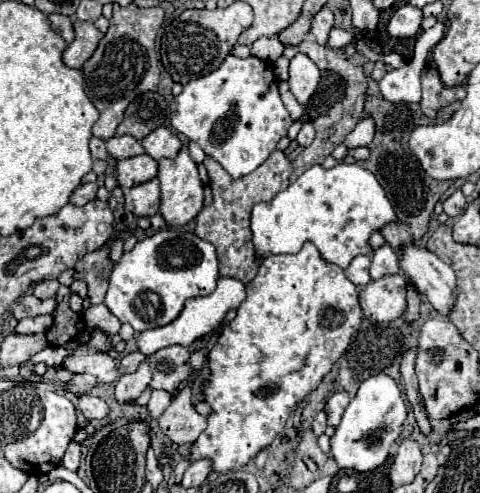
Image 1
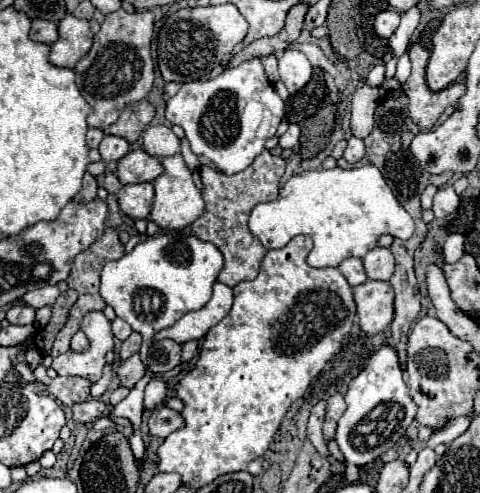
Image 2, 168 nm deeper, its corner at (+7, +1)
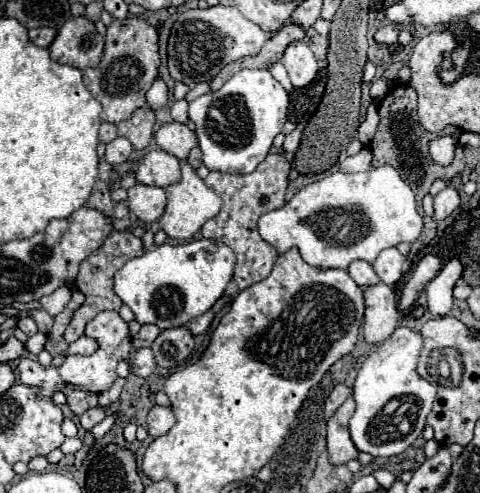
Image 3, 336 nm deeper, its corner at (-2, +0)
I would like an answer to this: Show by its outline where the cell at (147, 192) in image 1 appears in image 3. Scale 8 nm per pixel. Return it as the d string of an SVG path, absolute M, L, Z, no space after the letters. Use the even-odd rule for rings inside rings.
M135 184L133 188L129 188L127 206L139 220L151 224L159 220L165 210L165 190L159 186Z

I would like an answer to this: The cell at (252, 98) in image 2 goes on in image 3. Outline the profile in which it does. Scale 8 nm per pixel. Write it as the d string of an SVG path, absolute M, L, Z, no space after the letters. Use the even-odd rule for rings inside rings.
M267 68L241 70L217 92L203 94L189 102L189 118L197 128L203 164L209 170L229 174L251 174L265 160L273 138L287 122L289 94Z

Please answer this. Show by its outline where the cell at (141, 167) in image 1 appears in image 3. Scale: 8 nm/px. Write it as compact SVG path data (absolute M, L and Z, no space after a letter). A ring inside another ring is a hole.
M151 150L143 156L143 160L137 166L135 174L137 182L149 184L149 186L169 186L179 182L181 170L179 170L179 160L163 150Z

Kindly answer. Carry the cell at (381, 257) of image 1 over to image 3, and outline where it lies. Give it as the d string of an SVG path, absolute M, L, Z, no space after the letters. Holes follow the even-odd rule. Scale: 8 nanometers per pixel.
M387 248L377 256L373 268L383 284L397 284L403 276L403 264L405 256L401 256L397 248Z

